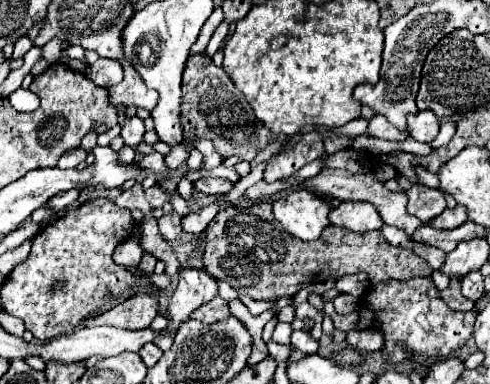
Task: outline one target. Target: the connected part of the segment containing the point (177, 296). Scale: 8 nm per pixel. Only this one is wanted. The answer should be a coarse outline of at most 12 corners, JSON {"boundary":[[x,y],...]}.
{"boundary":[[183,269],[169,303],[175,335],[189,313],[217,295],[205,269]]}

